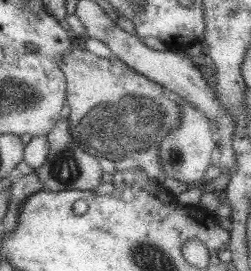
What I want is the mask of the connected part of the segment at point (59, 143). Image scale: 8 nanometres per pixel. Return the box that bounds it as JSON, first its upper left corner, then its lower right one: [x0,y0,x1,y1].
[35,105,103,192]

